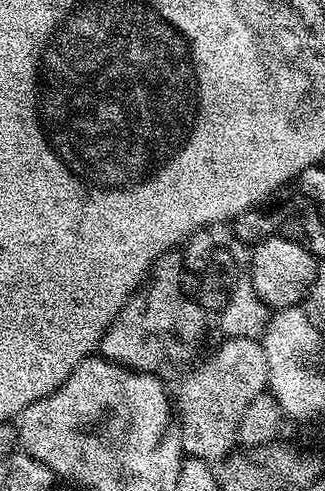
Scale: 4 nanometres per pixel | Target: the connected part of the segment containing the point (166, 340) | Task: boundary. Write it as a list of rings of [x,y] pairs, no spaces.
[[[173,250],[159,256],[154,266],[150,266],[144,283],[136,289],[126,306],[122,306],[114,322],[110,322],[100,343],[99,355],[114,364],[131,368],[133,372],[149,372],[161,378],[187,373],[204,340],[206,313],[180,288],[185,270],[183,251]]]

